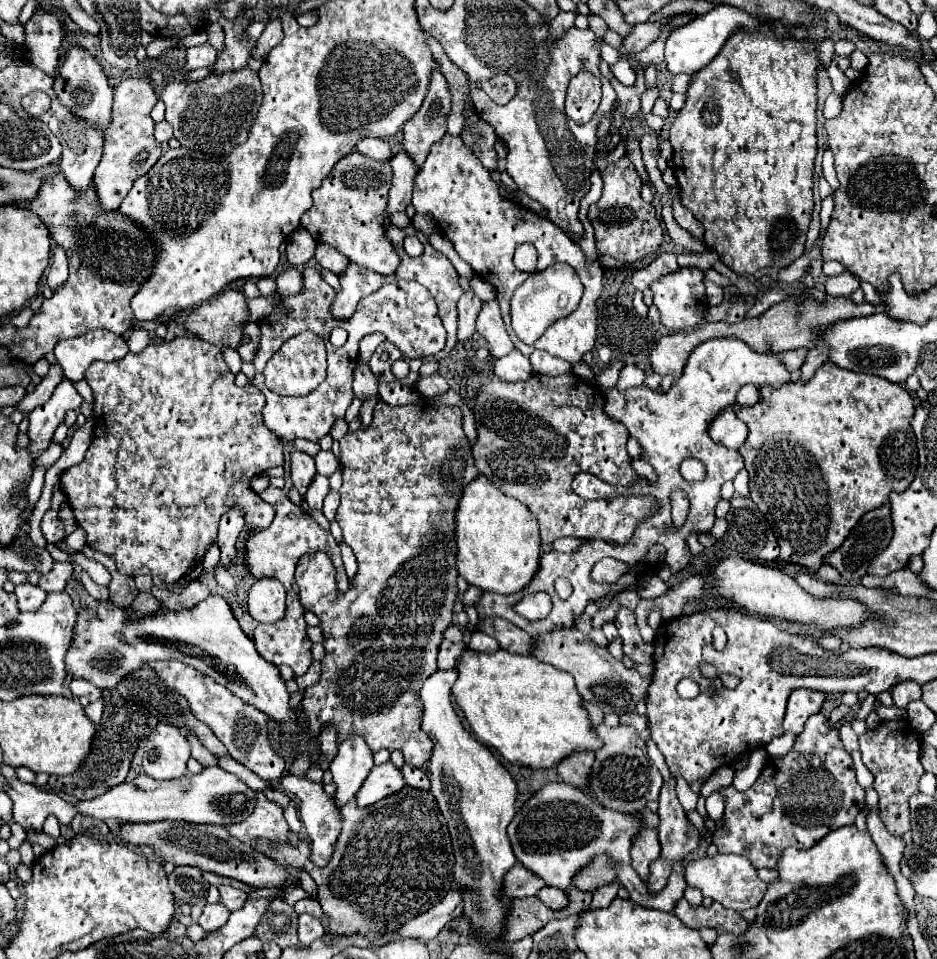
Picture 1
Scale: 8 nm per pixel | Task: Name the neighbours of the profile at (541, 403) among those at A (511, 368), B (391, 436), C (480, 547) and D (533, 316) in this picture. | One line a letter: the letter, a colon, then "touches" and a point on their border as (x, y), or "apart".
A: touches (511, 381)
B: touches (474, 459)
C: touches (515, 499)
D: apart

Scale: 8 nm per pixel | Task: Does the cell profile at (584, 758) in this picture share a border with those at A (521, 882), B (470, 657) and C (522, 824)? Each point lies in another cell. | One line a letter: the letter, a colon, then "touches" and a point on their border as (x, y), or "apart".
A: apart
B: touches (572, 753)
C: touches (572, 785)

